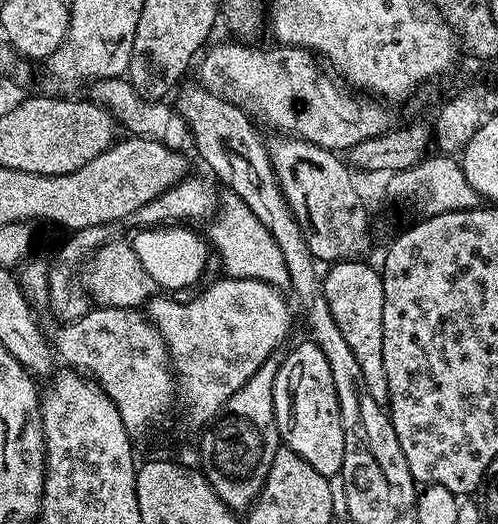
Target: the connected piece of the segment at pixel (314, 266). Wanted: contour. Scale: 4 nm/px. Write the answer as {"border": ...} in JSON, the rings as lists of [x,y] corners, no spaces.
{"border":[[[195,86],[196,88],[184,88],[181,87],[179,89],[180,97],[177,100],[174,100],[174,107],[177,112],[179,112],[181,118],[185,122],[188,123],[188,128],[192,132],[192,144],[194,145],[194,149],[196,148],[196,152],[198,155],[204,159],[204,164],[206,167],[209,168],[210,171],[213,172],[211,175],[215,177],[217,181],[221,185],[222,183],[226,184],[226,187],[231,193],[234,193],[253,211],[253,214],[257,216],[258,220],[264,226],[266,226],[267,230],[273,236],[274,240],[276,240],[278,247],[282,250],[282,254],[284,254],[284,258],[286,260],[286,268],[289,270],[289,283],[291,290],[293,289],[296,291],[296,296],[300,299],[300,308],[304,311],[304,320],[308,323],[308,332],[310,335],[311,343],[316,344],[318,346],[318,350],[322,350],[322,354],[326,354],[326,362],[330,365],[330,374],[334,378],[334,394],[338,394],[338,410],[340,411],[340,417],[342,418],[342,430],[344,431],[344,437],[346,438],[346,450],[344,454],[372,454],[372,470],[374,470],[374,484],[378,482],[384,482],[386,480],[386,484],[392,484],[392,486],[396,486],[398,488],[398,492],[402,494],[402,498],[406,496],[406,498],[410,498],[410,496],[417,496],[418,495],[418,485],[415,478],[410,474],[410,466],[406,466],[406,454],[402,454],[402,446],[398,446],[398,434],[394,434],[394,426],[392,425],[392,418],[388,415],[388,410],[385,405],[379,404],[378,402],[374,402],[374,398],[370,395],[370,390],[366,390],[366,378],[362,378],[362,369],[358,367],[358,358],[354,358],[354,350],[350,350],[350,346],[346,342],[346,338],[342,338],[342,330],[338,330],[338,322],[334,322],[334,314],[330,314],[330,302],[326,302],[326,294],[324,293],[324,272],[322,271],[322,264],[321,261],[317,260],[315,254],[310,250],[310,246],[306,246],[306,238],[302,234],[302,226],[298,222],[298,218],[296,215],[292,213],[290,206],[284,194],[282,192],[282,186],[278,182],[278,178],[276,177],[275,170],[272,169],[272,159],[270,158],[270,154],[268,153],[268,144],[266,140],[263,140],[260,137],[260,132],[258,129],[255,128],[252,123],[254,123],[253,117],[249,115],[249,113],[245,112],[243,108],[237,107],[236,104],[230,103],[229,100],[224,100],[218,94],[214,94],[206,87],[203,86]]]}

